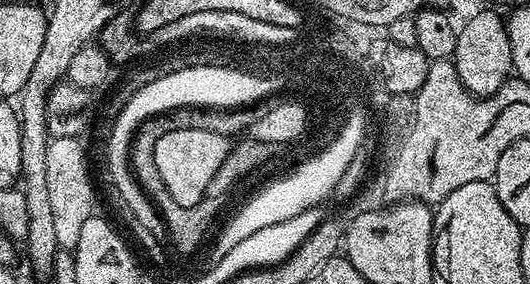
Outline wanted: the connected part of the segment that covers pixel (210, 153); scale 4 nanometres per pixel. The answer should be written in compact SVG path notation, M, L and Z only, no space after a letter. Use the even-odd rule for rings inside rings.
M177 130L157 139L156 165L165 181L169 194L181 207L193 208L208 192L210 179L230 155L232 142L225 134L214 134L207 130Z

